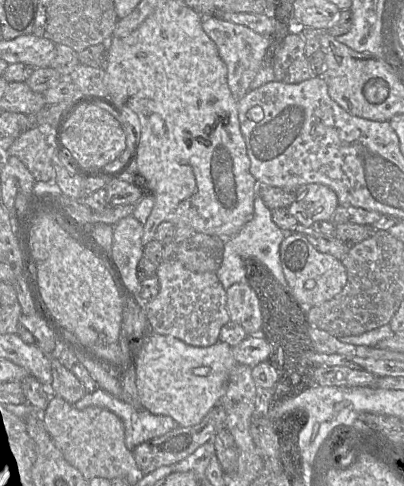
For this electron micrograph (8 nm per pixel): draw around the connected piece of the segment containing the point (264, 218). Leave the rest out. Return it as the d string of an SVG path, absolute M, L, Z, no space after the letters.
M256 180L253 217L238 233L225 240L223 260L216 274L225 290L235 283L247 283L245 261L247 259L255 259L253 267L255 271L258 271L255 279L261 276L261 278L267 279L269 271L271 271L278 282L284 287L284 290L290 293L290 288L285 279L280 261L280 245L286 232L281 230L272 220L271 209L265 205L258 193L259 184Z

